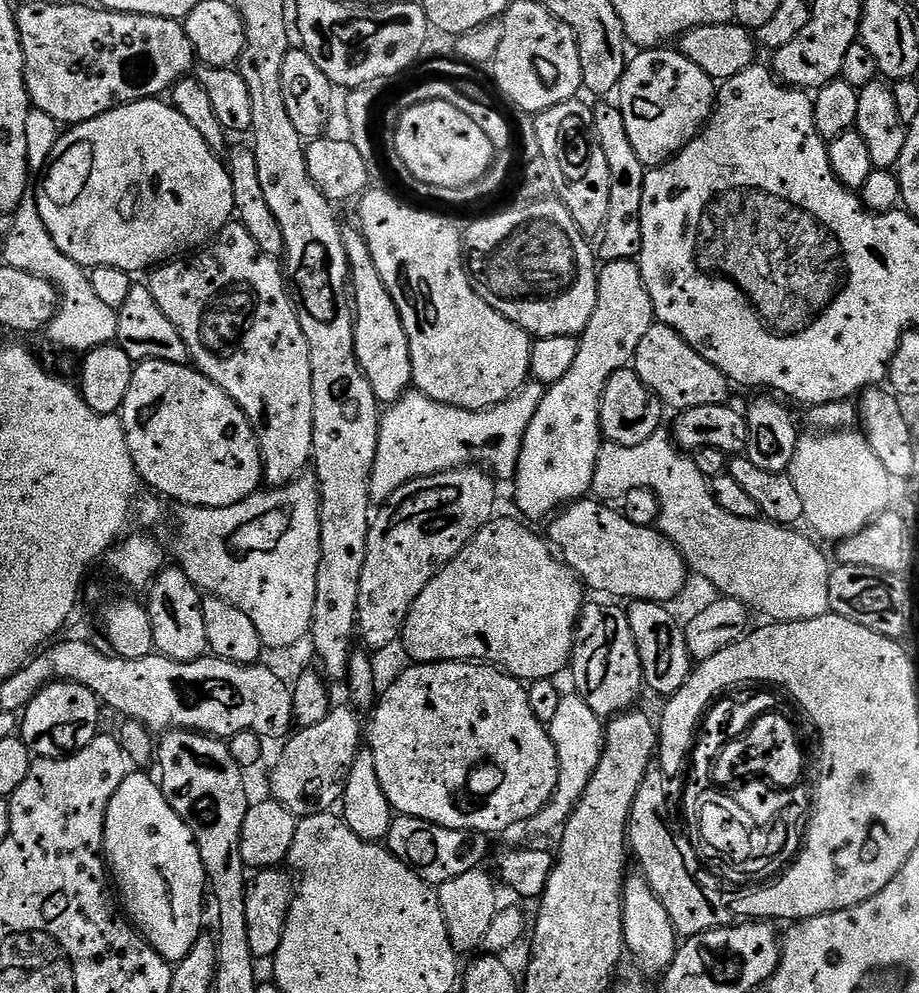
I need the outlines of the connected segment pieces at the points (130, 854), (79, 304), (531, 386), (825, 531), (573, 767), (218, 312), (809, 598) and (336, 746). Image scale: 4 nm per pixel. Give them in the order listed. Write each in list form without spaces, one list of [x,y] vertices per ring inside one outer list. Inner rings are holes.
[[[144,770],[129,771],[122,786],[114,790],[114,798],[110,798],[110,806],[106,810],[104,855],[127,919],[155,952],[162,954],[164,960],[175,966],[182,958],[186,958],[186,954],[190,954],[194,942],[198,942],[205,931],[206,877],[190,826],[178,818],[170,802],[166,802],[159,783],[153,777],[152,781],[146,773]]]
[[[26,198],[16,211],[11,213],[12,225],[8,228],[8,237],[4,240],[3,263],[12,268],[22,270],[26,274],[34,274],[43,280],[51,280],[60,293],[60,310],[46,329],[46,335],[66,350],[74,350],[85,354],[95,348],[111,345],[118,334],[117,309],[106,306],[98,294],[94,294],[89,273],[75,264],[58,246],[54,238],[50,238],[50,230],[46,230],[46,222],[42,222],[42,214],[38,214],[35,199]]]
[[[529,382],[523,384],[506,402],[482,410],[466,410],[458,406],[434,402],[434,398],[424,396],[415,390],[405,392],[403,396],[396,399],[394,404],[387,405],[380,417],[378,454],[374,458],[372,485],[370,486],[373,505],[383,504],[402,485],[409,484],[412,480],[417,480],[423,476],[433,476],[439,472],[449,472],[451,468],[483,466],[490,470],[491,475],[497,481],[511,481],[516,475],[520,447],[522,446],[522,438],[526,434],[526,426],[530,422],[530,418],[534,418],[534,410],[538,410],[545,391],[545,385]]]
[[[849,430],[808,435],[812,436],[801,435],[800,441],[796,444],[790,475],[794,486],[798,486],[798,494],[802,497],[804,520],[813,528],[811,531],[821,541],[839,542],[858,534],[858,530],[862,530],[889,507],[889,485],[892,478],[888,476],[882,462],[879,461],[878,456],[874,454],[874,450],[871,449],[868,441],[859,431]]]
[[[579,693],[561,697],[557,713],[551,724],[548,725],[548,729],[559,758],[558,786],[555,788],[551,802],[538,814],[526,820],[522,826],[522,831],[527,839],[525,841],[544,848],[558,846],[565,836],[565,823],[581,800],[586,786],[589,785],[590,779],[593,778],[598,768],[598,762],[601,761],[606,731],[603,719],[594,714],[594,710],[586,705]]]
[[[229,222],[203,250],[169,260],[149,276],[152,277],[147,277],[146,283],[150,294],[154,294],[154,302],[158,302],[162,314],[170,318],[178,334],[182,334],[182,342],[186,342],[196,371],[226,390],[242,414],[246,414],[260,444],[260,457],[264,460],[263,483],[272,488],[291,484],[307,469],[304,467],[309,467],[312,459],[314,390],[310,374],[310,346],[306,342],[306,334],[302,334],[281,261],[266,254],[266,250],[250,238],[250,230],[246,230],[246,226]]]
[[[667,431],[655,432],[650,438],[646,438],[646,442],[642,442],[642,446],[605,443],[600,449],[592,492],[601,501],[616,502],[630,490],[639,488],[649,488],[651,492],[655,492],[660,503],[658,530],[679,548],[689,569],[693,573],[701,572],[720,591],[717,593],[721,597],[741,600],[753,613],[761,612],[762,615],[769,616],[769,621],[778,624],[813,620],[822,615],[822,586],[827,585],[832,568],[830,560],[828,564],[823,550],[819,548],[821,545],[811,535],[808,537],[796,532],[800,530],[795,527],[774,524],[763,518],[734,518],[734,514],[722,510],[712,493],[709,477],[698,470],[695,459],[685,454]]]
[[[336,706],[333,707],[332,713],[326,719],[318,722],[318,726],[300,728],[295,734],[289,735],[283,745],[283,747],[285,746],[284,753],[281,754],[280,761],[277,762],[276,769],[272,772],[271,799],[286,805],[297,818],[333,811],[344,799],[344,787],[348,775],[351,772],[351,767],[354,766],[355,756],[362,747],[360,717],[362,717],[361,713],[351,707],[340,708],[340,706]]]

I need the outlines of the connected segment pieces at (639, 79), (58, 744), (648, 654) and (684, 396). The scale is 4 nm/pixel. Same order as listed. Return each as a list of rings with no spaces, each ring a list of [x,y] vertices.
[[[661,46],[651,50],[640,50],[636,57],[627,61],[624,77],[618,89],[618,107],[622,110],[622,118],[626,118],[626,134],[630,134],[630,143],[634,146],[638,158],[642,158],[645,169],[658,168],[667,160],[678,155],[692,139],[700,135],[708,123],[716,103],[717,85],[703,72],[683,51],[667,52]]]
[[[67,682],[47,684],[24,709],[22,713],[24,721],[20,724],[18,735],[24,741],[24,745],[32,751],[33,757],[58,760],[61,756],[71,756],[73,752],[81,752],[101,731],[100,711],[102,711],[100,700],[90,690],[86,690],[86,686]]]
[[[636,600],[627,607],[630,630],[638,646],[639,661],[642,662],[645,687],[662,698],[676,693],[685,682],[694,667],[694,662],[686,646],[683,625],[672,616],[663,603],[650,600]]]
[[[654,322],[650,330],[646,330],[642,342],[638,342],[634,367],[642,382],[646,382],[649,390],[655,392],[669,409],[683,410],[729,403],[730,382],[722,374],[722,370],[706,362],[706,358],[702,358],[698,350],[694,350],[673,328],[665,324]]]

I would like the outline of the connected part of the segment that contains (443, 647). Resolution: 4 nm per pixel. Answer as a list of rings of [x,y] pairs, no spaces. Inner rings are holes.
[[[493,518],[488,525],[455,556],[447,566],[428,583],[426,590],[418,594],[414,606],[410,606],[408,617],[404,623],[402,645],[408,651],[409,661],[417,664],[437,664],[447,660],[466,660],[469,662],[483,662],[493,665],[515,676],[521,682],[534,680],[551,680],[560,670],[569,667],[572,659],[572,643],[576,641],[576,629],[580,623],[582,609],[586,603],[586,589],[579,576],[564,563],[563,559],[550,547],[549,541],[543,535],[531,532],[527,523],[516,520],[500,520]]]

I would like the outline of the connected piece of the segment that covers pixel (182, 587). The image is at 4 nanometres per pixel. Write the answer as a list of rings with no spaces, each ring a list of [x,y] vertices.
[[[179,566],[165,567],[147,589],[146,607],[154,626],[155,651],[171,660],[199,660],[209,651],[202,593]]]

